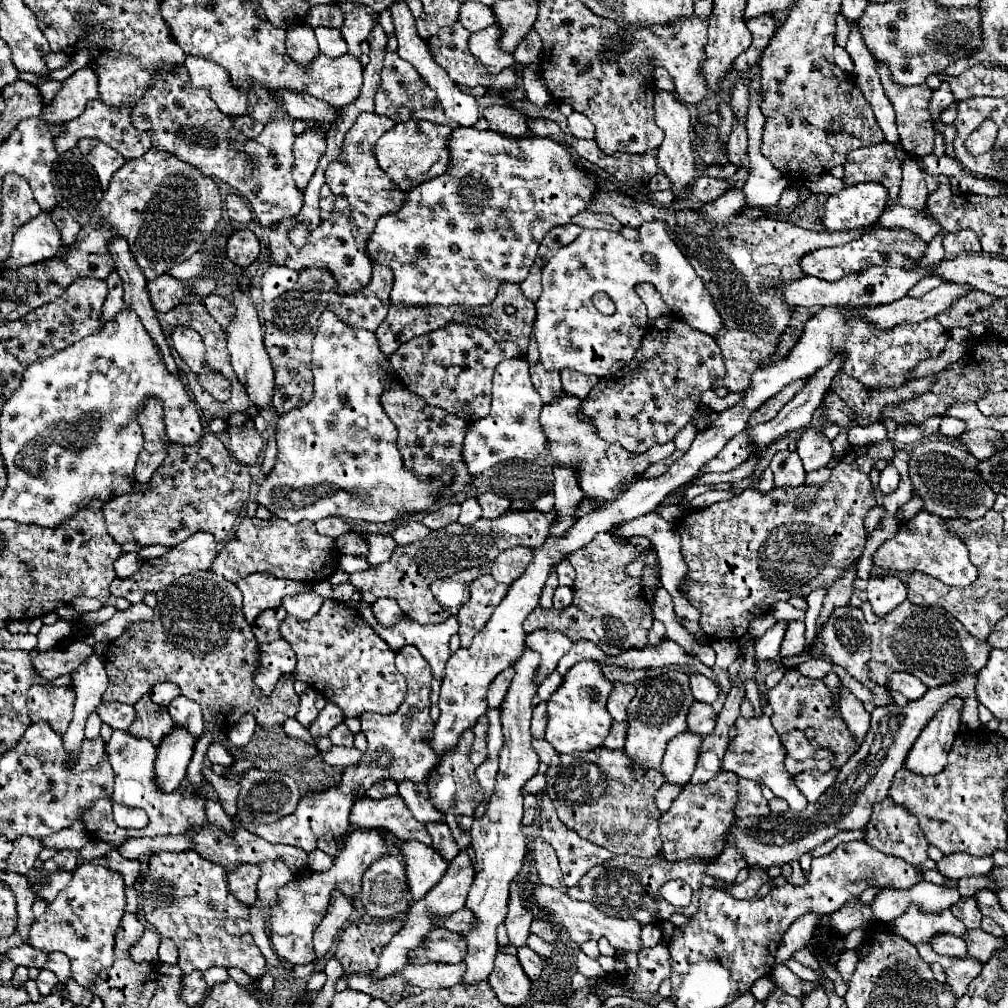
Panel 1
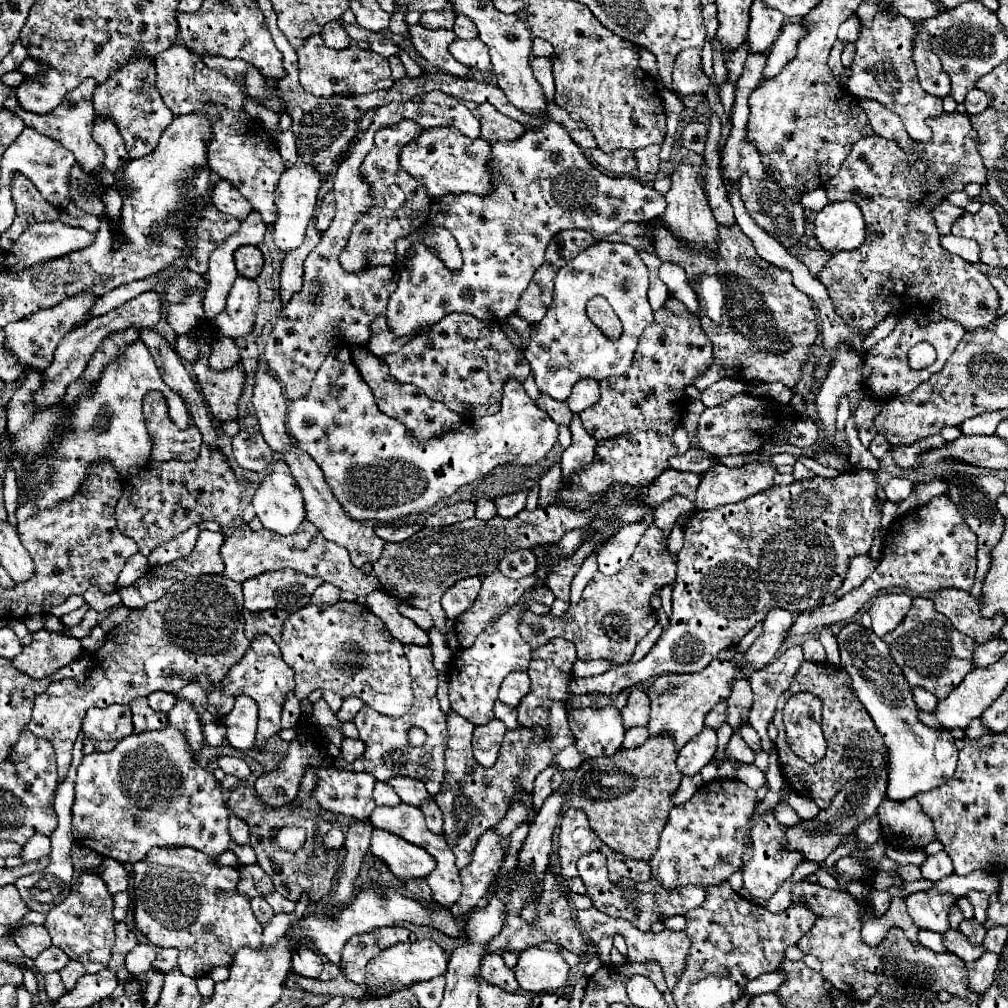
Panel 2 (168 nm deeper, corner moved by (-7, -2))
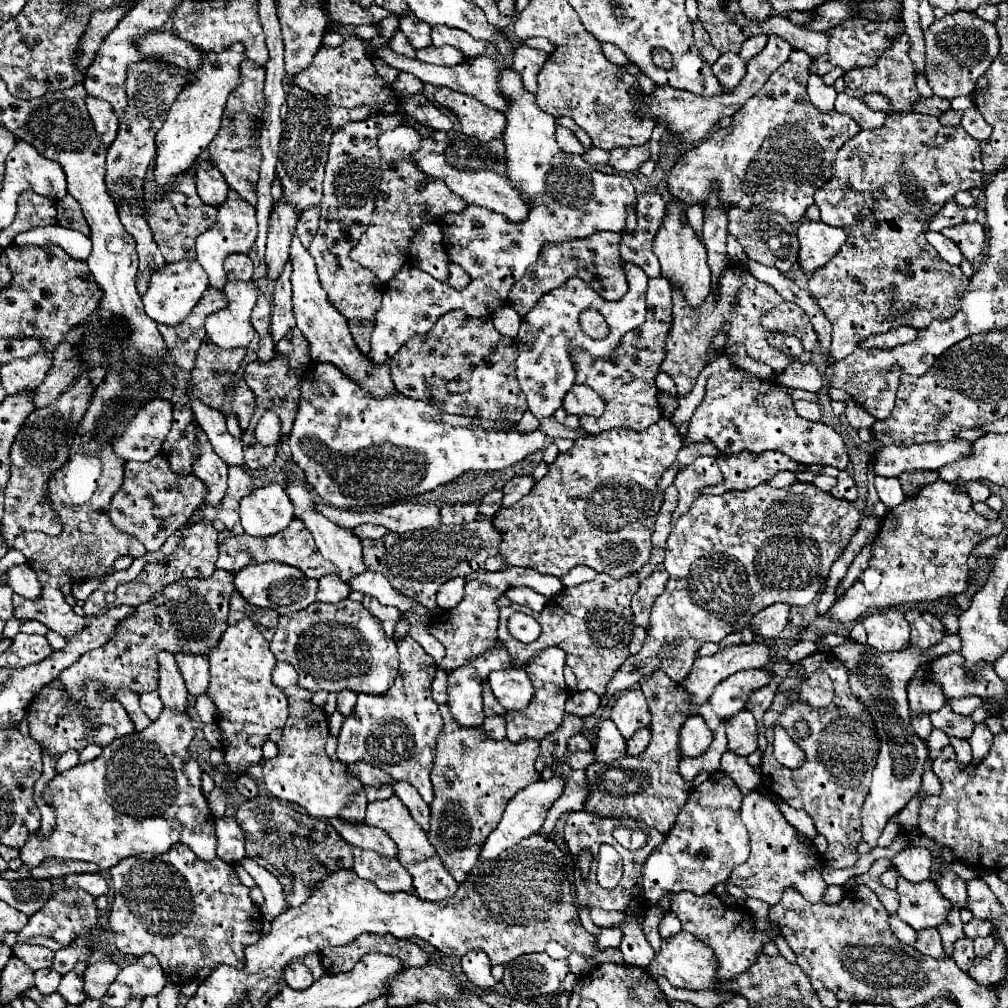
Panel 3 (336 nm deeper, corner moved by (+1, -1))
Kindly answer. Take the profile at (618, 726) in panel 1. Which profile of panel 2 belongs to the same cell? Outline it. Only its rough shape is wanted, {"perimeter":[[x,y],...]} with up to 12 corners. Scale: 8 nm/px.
{"perimeter":[[648,728],[626,730],[624,748],[638,748],[648,740]]}

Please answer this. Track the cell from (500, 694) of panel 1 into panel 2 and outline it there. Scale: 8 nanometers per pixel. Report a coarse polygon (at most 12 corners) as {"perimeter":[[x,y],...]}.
{"perimeter":[[526,672],[504,678],[498,698],[510,708],[530,692]]}

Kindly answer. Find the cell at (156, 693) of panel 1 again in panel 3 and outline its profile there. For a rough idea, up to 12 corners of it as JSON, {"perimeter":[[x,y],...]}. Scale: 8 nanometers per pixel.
{"perimeter":[[156,691],[142,693],[140,705],[152,721],[164,709]]}

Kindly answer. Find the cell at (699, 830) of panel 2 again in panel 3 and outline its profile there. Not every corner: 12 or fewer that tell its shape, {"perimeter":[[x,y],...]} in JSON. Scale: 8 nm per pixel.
{"perimeter":[[716,771],[642,869],[644,897],[704,895],[748,859],[742,793]]}

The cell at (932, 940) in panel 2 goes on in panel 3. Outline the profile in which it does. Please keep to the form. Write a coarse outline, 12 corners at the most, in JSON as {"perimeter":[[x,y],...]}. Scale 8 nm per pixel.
{"perimeter":[[890,915],[890,929],[902,943],[916,945],[916,933],[900,917]]}

